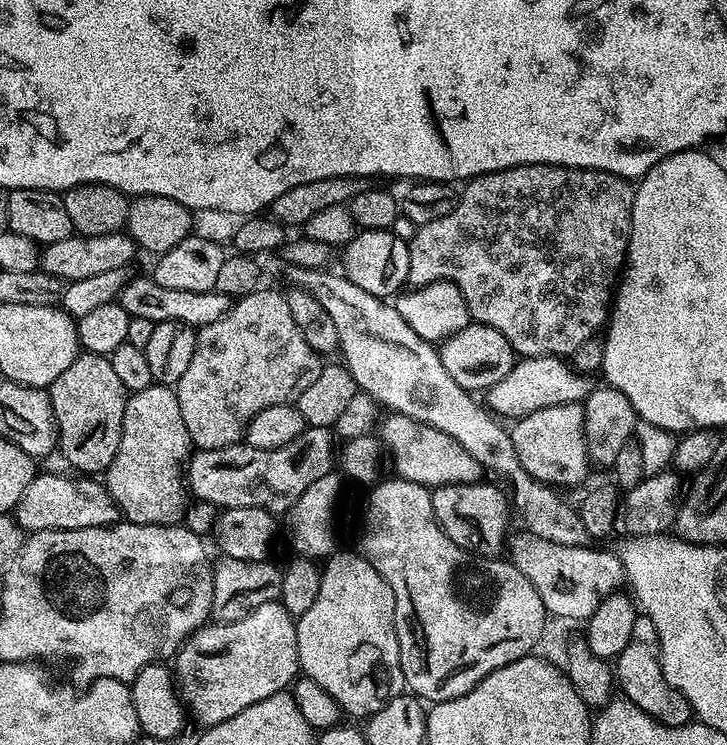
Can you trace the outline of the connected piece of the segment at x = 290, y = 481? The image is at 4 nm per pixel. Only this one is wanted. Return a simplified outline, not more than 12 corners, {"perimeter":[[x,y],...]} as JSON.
{"perimeter":[[332,428],[278,450],[191,453],[186,484],[217,509],[287,513],[338,464]]}

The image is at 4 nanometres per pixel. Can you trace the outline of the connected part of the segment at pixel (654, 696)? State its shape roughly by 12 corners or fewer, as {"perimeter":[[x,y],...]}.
{"perimeter":[[637,615],[614,657],[623,699],[660,724],[693,719],[662,674],[658,630]]}

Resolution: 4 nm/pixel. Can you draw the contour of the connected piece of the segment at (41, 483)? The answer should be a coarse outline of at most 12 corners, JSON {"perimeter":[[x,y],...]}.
{"perimeter":[[33,477],[14,510],[24,531],[121,521],[103,481]]}

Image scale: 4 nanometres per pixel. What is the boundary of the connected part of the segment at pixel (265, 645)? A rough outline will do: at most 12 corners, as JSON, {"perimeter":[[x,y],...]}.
{"perimeter":[[279,600],[200,628],[174,676],[204,726],[297,679]]}

